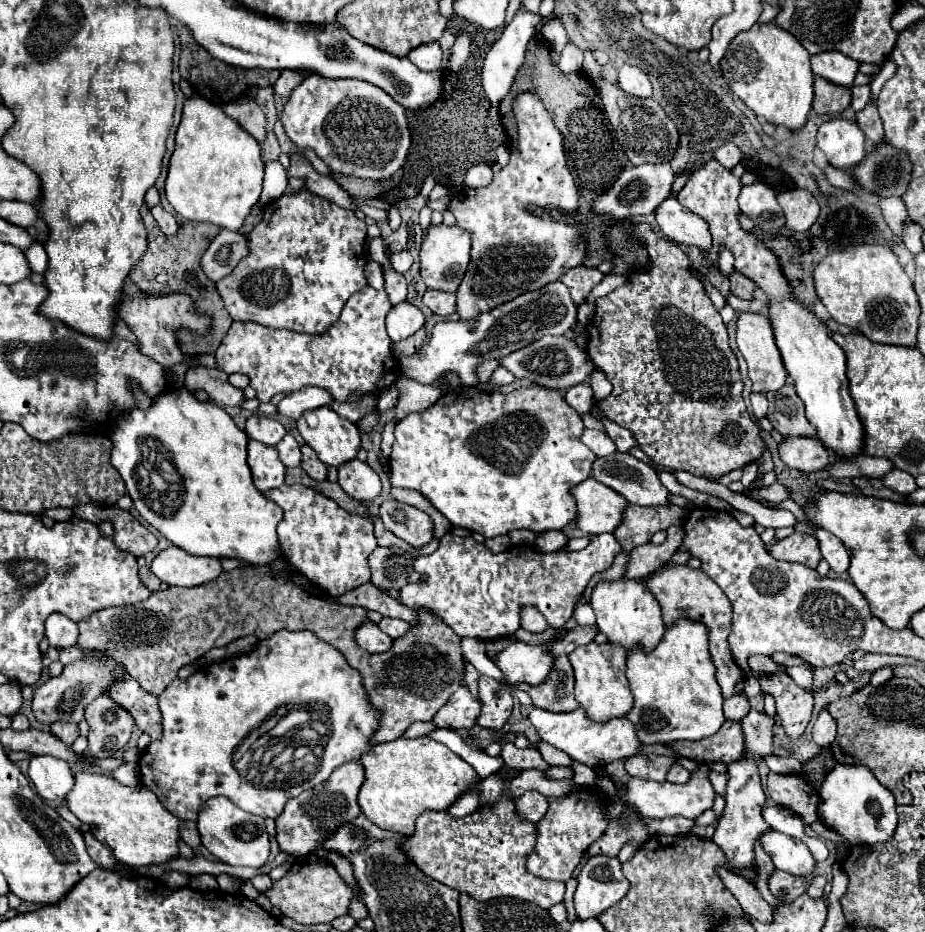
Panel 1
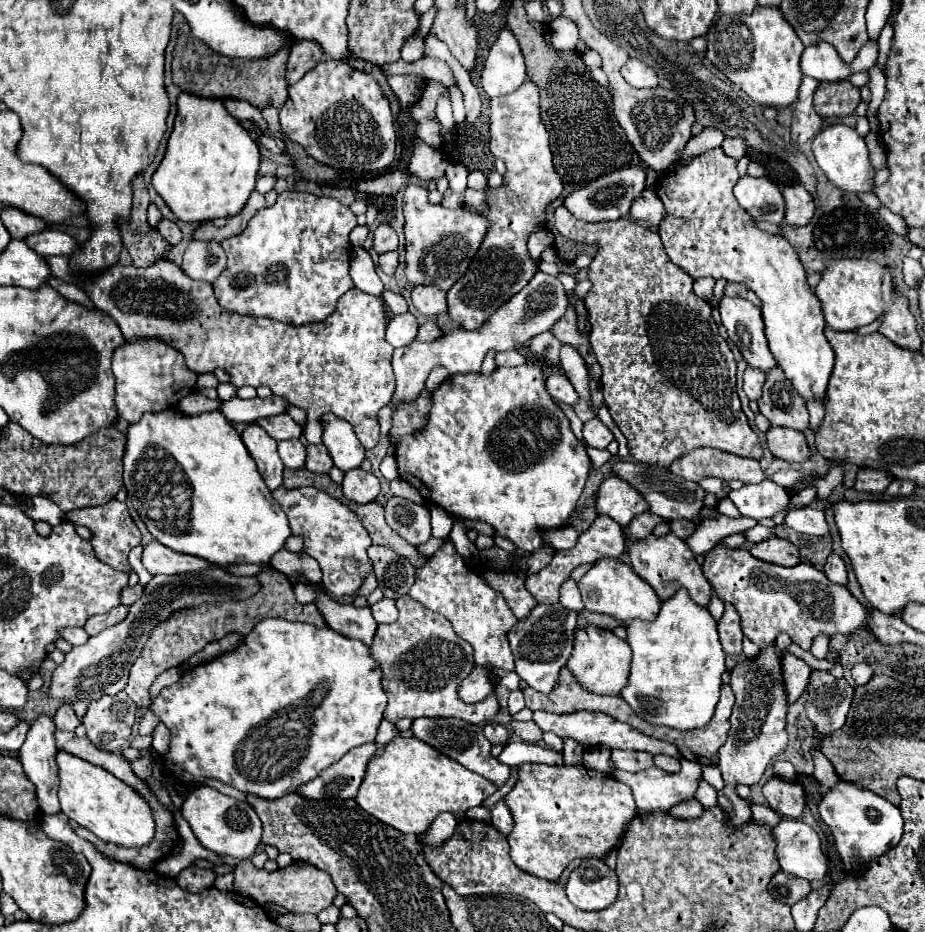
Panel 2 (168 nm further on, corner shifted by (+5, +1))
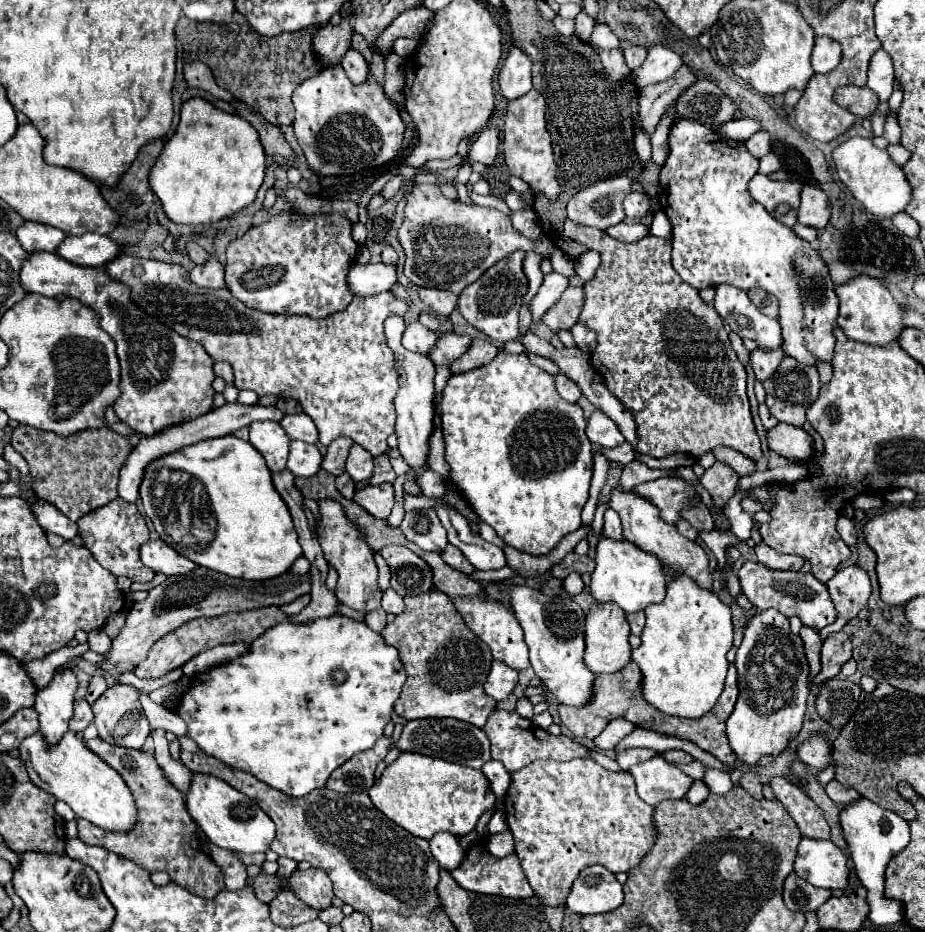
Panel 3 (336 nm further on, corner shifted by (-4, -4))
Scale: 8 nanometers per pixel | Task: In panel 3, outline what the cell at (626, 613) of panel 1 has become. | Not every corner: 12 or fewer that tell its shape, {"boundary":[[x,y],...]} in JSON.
{"boundary":[[626,539],[596,543],[592,595],[626,613],[660,603],[666,575]]}

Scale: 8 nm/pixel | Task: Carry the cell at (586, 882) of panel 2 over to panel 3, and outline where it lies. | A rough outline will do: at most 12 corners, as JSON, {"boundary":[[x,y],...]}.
{"boundary":[[582,869],[566,899],[578,915],[620,907],[622,885],[608,869]]}

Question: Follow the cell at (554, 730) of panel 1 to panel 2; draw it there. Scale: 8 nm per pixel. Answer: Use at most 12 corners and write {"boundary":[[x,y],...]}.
{"boundary":[[533,712],[543,732],[583,750],[643,750],[681,760],[673,744],[605,712]]}

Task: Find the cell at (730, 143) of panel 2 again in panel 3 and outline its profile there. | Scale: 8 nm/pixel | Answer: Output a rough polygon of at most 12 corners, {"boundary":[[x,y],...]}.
{"boundary":[[758,131],[746,141],[754,157],[772,151],[768,131]]}

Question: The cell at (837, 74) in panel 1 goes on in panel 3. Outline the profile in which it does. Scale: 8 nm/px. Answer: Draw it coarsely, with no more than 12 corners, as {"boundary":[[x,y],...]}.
{"boundary":[[816,37],[812,67],[816,73],[832,71],[842,47],[830,37]]}

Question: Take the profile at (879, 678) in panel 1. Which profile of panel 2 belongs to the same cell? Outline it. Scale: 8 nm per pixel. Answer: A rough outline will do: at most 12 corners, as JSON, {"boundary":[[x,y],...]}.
{"boundary":[[855,664],[853,678],[857,686],[867,684],[873,676],[869,664]]}

